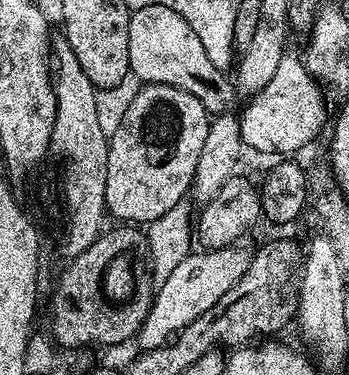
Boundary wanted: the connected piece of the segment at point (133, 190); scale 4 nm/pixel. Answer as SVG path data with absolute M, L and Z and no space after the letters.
M149 83L139 88L141 91L133 97L128 103L128 108L124 111L124 120L117 125L116 128L111 128L110 138L108 141L108 164L106 165L106 211L109 216L112 215L116 221L123 221L128 225L147 225L152 223L156 218L170 209L173 209L178 203L183 202L185 197L192 190L192 181L195 179L195 165L194 161L190 161L186 157L180 159L172 159L172 149L175 150L180 130L185 128L190 121L194 121L198 116L203 114L203 107L200 104L200 99L194 97L189 91L184 91L180 87L171 87L170 85L162 85L161 83Z

